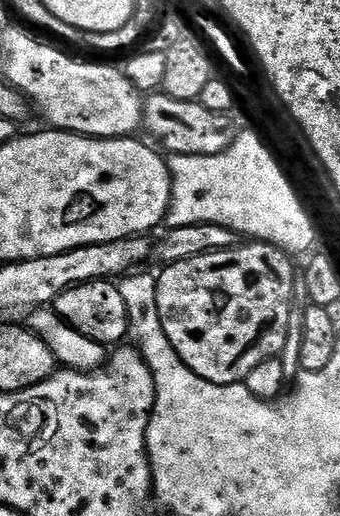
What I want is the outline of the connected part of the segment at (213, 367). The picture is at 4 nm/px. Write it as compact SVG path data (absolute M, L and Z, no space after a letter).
M249 241L244 245L234 247L232 250L211 251L205 255L168 264L164 268L166 271L162 275L158 274L156 276L157 304L159 305L159 317L163 321L163 333L167 337L167 341L171 341L171 345L175 349L177 356L200 379L206 379L224 387L232 383L244 383L246 377L251 373L251 369L256 369L258 365L263 365L263 361L276 359L282 354L280 351L284 349L285 342L289 339L289 318L293 315L293 263L289 259L292 258L279 247L272 247L270 243Z

